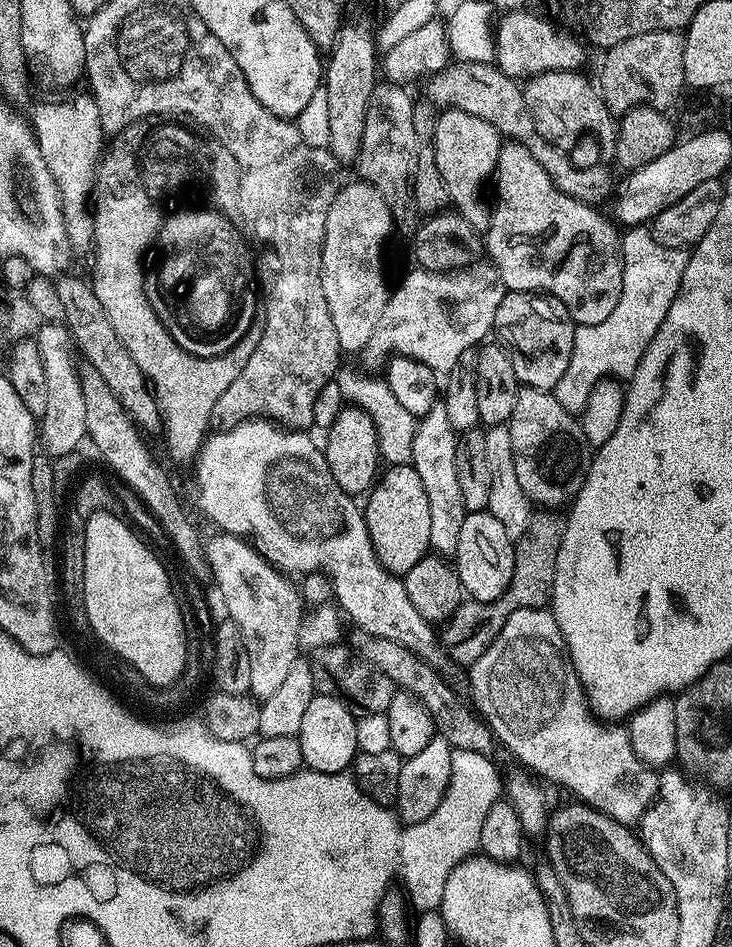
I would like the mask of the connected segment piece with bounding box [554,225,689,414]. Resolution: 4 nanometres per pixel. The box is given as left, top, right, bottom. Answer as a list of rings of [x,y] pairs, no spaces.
[[[647,225],[629,227],[621,235],[620,244],[624,248],[624,289],[618,298],[618,306],[614,306],[606,322],[577,327],[570,366],[566,366],[566,374],[558,378],[554,389],[558,402],[573,414],[584,409],[590,390],[594,390],[600,380],[627,378],[634,374],[642,354],[646,354],[646,346],[650,346],[658,326],[662,326],[686,270],[689,253],[682,248],[662,246],[660,240],[653,238],[651,227]]]

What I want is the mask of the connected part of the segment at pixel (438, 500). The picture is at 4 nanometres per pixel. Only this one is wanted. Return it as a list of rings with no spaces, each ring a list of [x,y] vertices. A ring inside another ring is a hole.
[[[437,402],[416,425],[411,465],[422,478],[426,499],[430,501],[430,548],[435,555],[455,557],[458,550],[458,534],[465,518],[462,489],[458,487],[458,466],[454,462],[457,433],[453,432],[446,418],[443,403]]]

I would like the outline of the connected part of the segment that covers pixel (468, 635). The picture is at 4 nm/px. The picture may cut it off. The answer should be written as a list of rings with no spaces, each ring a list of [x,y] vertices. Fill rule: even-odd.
[[[560,510],[537,511],[528,526],[527,534],[521,540],[515,541],[514,574],[508,589],[492,604],[461,602],[456,613],[443,625],[444,650],[457,665],[471,666],[474,662],[478,662],[478,658],[482,658],[482,654],[490,650],[494,638],[498,638],[502,626],[506,626],[514,610],[549,607],[565,519],[565,513]]]

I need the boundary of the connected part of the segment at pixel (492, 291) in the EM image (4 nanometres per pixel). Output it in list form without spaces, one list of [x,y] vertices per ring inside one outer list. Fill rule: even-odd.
[[[419,266],[413,269],[398,289],[395,287],[389,295],[386,306],[382,308],[379,324],[360,353],[360,359],[368,368],[382,368],[390,357],[402,355],[430,366],[438,374],[446,374],[457,364],[462,354],[475,349],[489,337],[505,289],[499,283],[478,280],[468,276],[470,274],[438,273]]]

